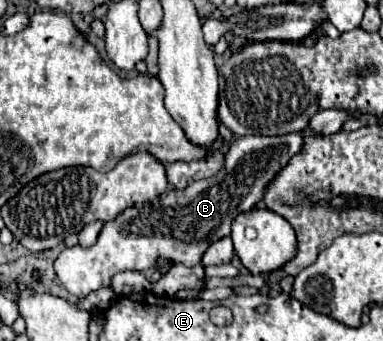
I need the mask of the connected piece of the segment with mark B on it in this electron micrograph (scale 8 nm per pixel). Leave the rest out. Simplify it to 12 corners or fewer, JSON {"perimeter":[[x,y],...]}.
{"perimeter":[[301,133],[237,137],[211,179],[125,209],[63,249],[71,295],[157,259],[201,265]]}

